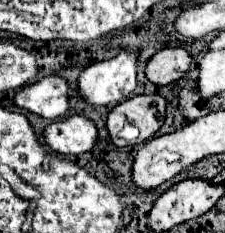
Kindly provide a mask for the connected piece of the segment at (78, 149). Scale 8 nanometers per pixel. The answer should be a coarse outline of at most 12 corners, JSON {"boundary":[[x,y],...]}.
{"boundary":[[82,115],[44,127],[46,145],[82,155],[96,143],[96,125]]}

